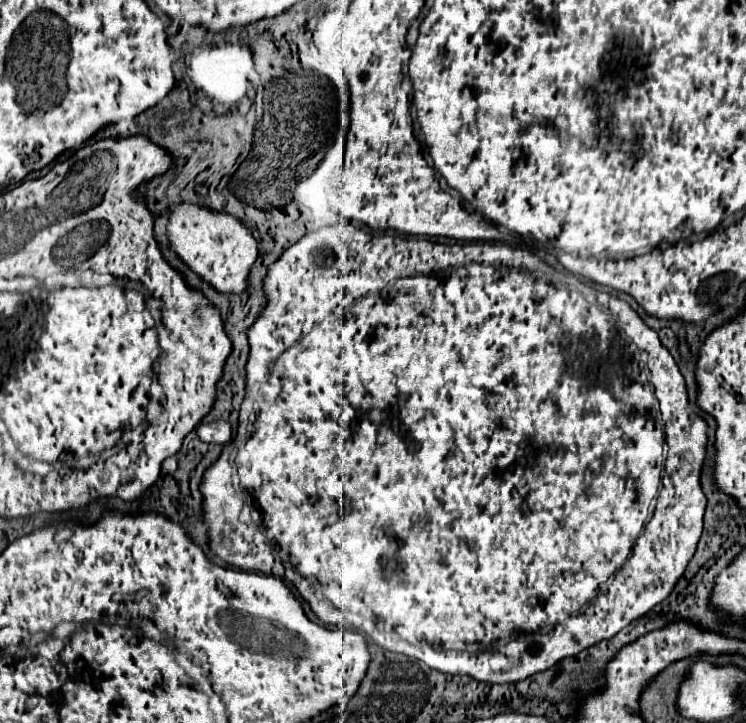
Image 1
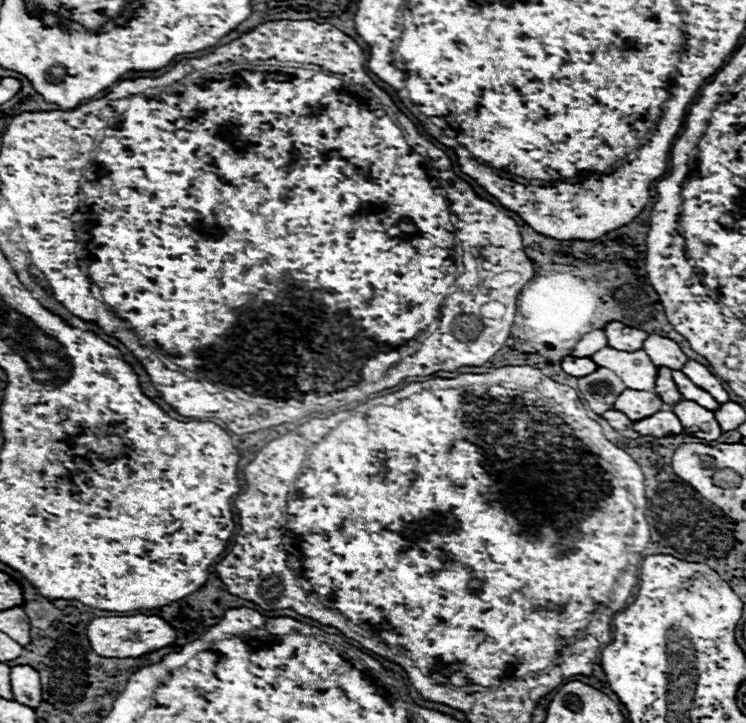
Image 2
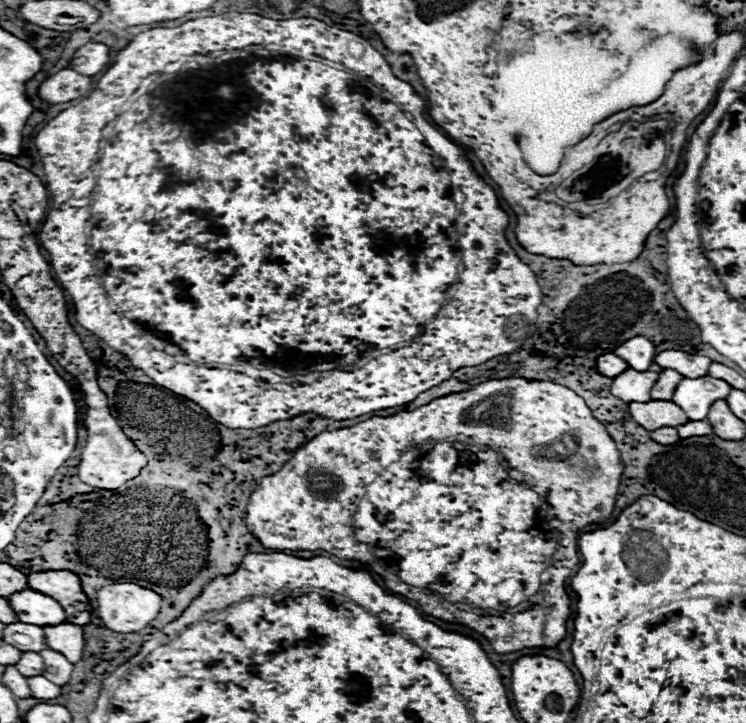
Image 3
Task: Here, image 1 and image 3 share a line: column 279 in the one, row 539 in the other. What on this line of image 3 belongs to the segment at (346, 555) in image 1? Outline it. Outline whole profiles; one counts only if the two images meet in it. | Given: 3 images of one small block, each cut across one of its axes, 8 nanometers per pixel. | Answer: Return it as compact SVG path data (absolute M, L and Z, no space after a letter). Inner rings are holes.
M508 378L508 380L488 380L488 382L484 382L484 384L480 384L480 386L478 386L478 388L472 388L472 390L468 390L468 392L458 392L458 394L450 394L450 396L446 396L446 398L436 398L436 400L434 400L434 402L430 402L430 404L426 404L426 406L422 406L422 408L418 408L418 410L412 410L412 412L402 412L402 414L396 414L396 416L388 416L388 418L380 418L380 416L374 416L374 418L370 418L370 420L364 420L364 422L360 422L360 424L356 424L356 426L352 426L352 428L342 428L342 430L334 430L334 432L322 432L322 434L318 434L318 436L316 436L316 438L314 438L314 440L310 440L310 442L308 442L308 444L306 444L306 446L302 446L302 448L300 448L300 450L298 450L298 452L296 452L296 454L294 454L294 458L292 458L292 460L288 460L288 462L286 462L286 464L284 464L284 466L282 466L282 470L280 470L280 472L276 472L276 474L272 474L272 476L266 476L266 478L264 478L264 480L262 480L262 482L260 482L260 486L258 486L258 488L256 488L256 490L254 490L254 494L252 494L252 498L250 498L250 502L248 502L248 514L246 514L246 522L248 522L248 524L246 524L246 526L248 526L248 530L250 530L250 532L252 532L252 534L254 534L254 536L256 536L256 538L258 538L258 540L260 540L260 542L262 542L262 544L264 544L264 546L268 546L268 548L274 548L274 550L284 550L284 548L288 548L288 550L326 550L326 552L330 552L330 554L334 554L334 556L338 556L338 558L340 558L340 560L360 560L360 562L364 562L364 564L368 564L368 566L370 566L370 568L372 568L372 570L374 570L374 572L378 572L378 574L380 574L380 576L384 576L384 578L386 578L386 574L390 574L390 575L389 575L389 577L387 577L387 581L386 581L386 587L387 587L387 589L388 589L388 590L389 590L389 591L390 591L390 589L391 589L391 591L392 591L392 593L394 593L394 594L400 594L400 595L402 595L402 596L405 596L405 597L406 597L406 598L409 598L409 599L413 599L413 600L416 600L416 601L418 601L418 603L419 603L419 609L420 609L420 610L421 610L421 609L422 609L422 612L423 612L423 614L425 614L425 615L427 615L427 616L433 616L433 617L435 617L435 618L442 618L442 620L446 620L446 622L458 622L458 624L464 624L464 626L470 626L470 628L472 628L472 624L476 624L476 628L478 628L478 626L480 626L480 628L482 628L482 630L476 630L476 632L480 632L480 634L484 634L484 636L486 636L486 638L487 638L487 639L488 639L488 640L489 640L489 641L490 641L490 644L491 644L491 646L492 646L492 649L493 649L493 651L494 651L494 652L495 652L495 653L497 653L497 654L504 654L504 652L514 652L514 650L521 650L521 649L523 649L523 648L525 648L525 647L528 647L528 648L532 648L532 647L547 647L547 648L554 648L554 646L556 646L556 644L558 644L558 642L560 642L560 640L562 640L562 638L564 638L564 634L566 634L566 620L568 620L568 616L570 616L570 598L568 598L568 594L566 594L566 588L564 588L564 582L566 582L566 578L568 578L568 576L570 576L570 574L572 574L572 572L574 572L574 568L576 568L576 564L578 564L578 562L580 562L580 558L578 558L578 546L576 546L576 538L578 538L578 530L580 530L580 528L582 528L582 526L584 526L584 524L592 524L592 522L606 522L606 520L608 520L608 518L610 518L610 514L612 514L612 508L614 508L614 504L616 504L616 494L618 494L618 486L620 486L620 474L622 474L622 464L620 464L620 454L618 454L618 448L616 448L616 444L614 444L614 442L612 442L612 440L610 440L610 438L608 438L608 434L606 434L606 430L604 430L604 428L602 428L602 424L600 424L600 422L596 422L596 418L594 418L594 416L592 416L592 412L590 412L590 410L588 410L588 406L586 406L586 402L584 402L584 400L582 400L582 398L580 398L580 396L578 396L578 394L574 394L574 392L572 392L572 390L568 390L568 388L566 388L566 386L558 386L558 384L552 384L552 382L538 382L538 380L524 380L524 378ZM459 435L463 435L463 436L466 436L466 437L468 437L468 438L474 438L474 442L482 442L482 444L486 444L486 446L488 446L488 448L490 448L490 450L486 450L486 452L454 452L454 450L450 450L450 456L446 456L446 458L442 458L442 456L440 456L440 458L432 458L432 462L430 462L430 452L432 452L432 454L434 454L434 450L432 450L432 446L434 446L434 444L430 444L430 440L434 440L434 442L440 442L440 441L443 441L443 440L446 440L446 439L447 439L447 438L449 438L449 437L457 437L457 436L459 436ZM504 458L506 458L506 460L508 460L508 462L510 462L510 469L511 469L511 470L518 470L518 472L520 472L520 474L524 474L524 478L526 478L526 484L528 484L528 486L530 486L530 488L532 488L532 490L530 490L530 488L528 488L528 486L524 486L524 484L520 484L520 482L514 482L514 480L510 480L510 476L508 476L508 471L509 471L509 465L508 465L508 462L507 462L507 461L506 461L506 460L504 460ZM538 498L544 498L544 500L546 500L546 504L548 504L548 506L550 506L550 508L552 508L552 512L554 512L554 514L552 514L552 518L564 518L564 522L568 522L568 526L562 526L562 528L558 528L558 526L556 526L556 524L558 524L558 520L546 520L546 518L542 518L542 516L540 516L540 502L538 502ZM420 588L422 588L422 590L424 590L424 588L426 588L426 590L434 590L434 592L438 592L438 594L440 594L440 596L442 596L442 598L446 598L446 600L448 600L448 602L446 602L446 600L440 600L440 598L438 598L438 596L434 596L434 594L425 594L425 593L424 593L424 592L422 592L422 590L421 590L421 589L420 589ZM536 594L540 594L540 602L538 602L538 600L536 600L536 602L534 602L534 604L532 604L532 606L528 606L528 608L524 608L524 610L520 610L520 612L516 612L516 613L514 613L514 614L511 614L511 613L507 613L507 612L506 612L506 610L508 610L508 608L514 608L514 604L522 604L522 602L528 602L528 600L530 600L530 596L536 596ZM467 604L470 604L470 606L476 606L476 608L494 608L494 610L500 610L500 612L506 612L506 613L504 613L504 614L502 614L502 615L500 615L500 616L493 616L493 615L491 615L491 614L489 614L489 613L487 613L487 612L478 612L478 614L477 614L477 613L476 613L476 612L475 612L475 610L474 610L474 609L470 609L470 607L469 607L469 606L466 606L466 605L467 605Z

